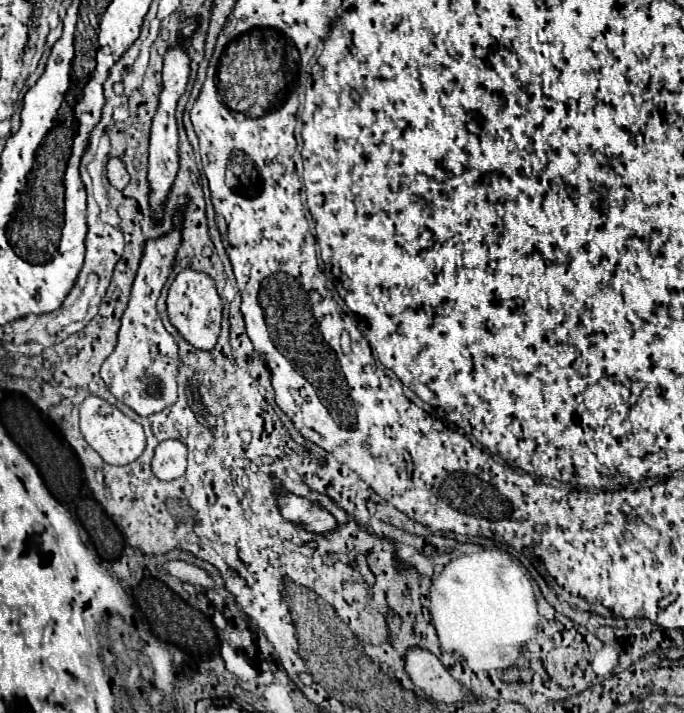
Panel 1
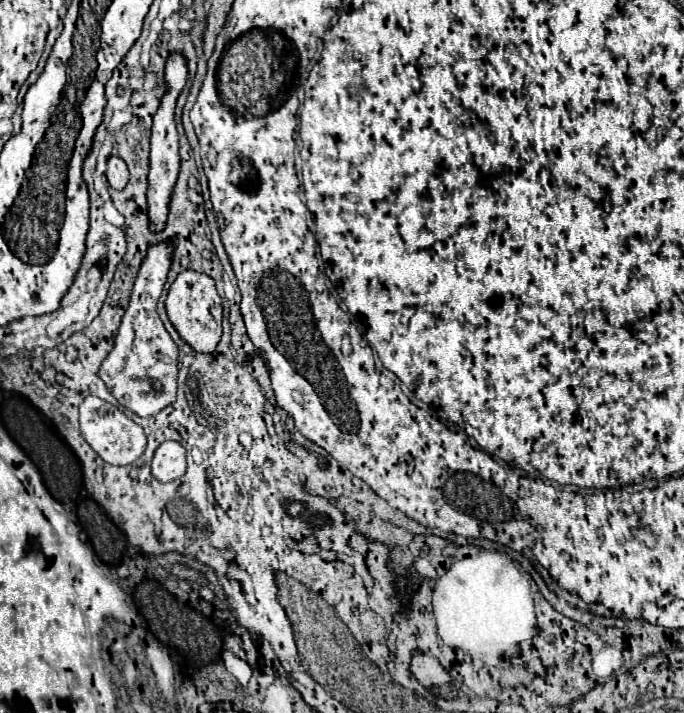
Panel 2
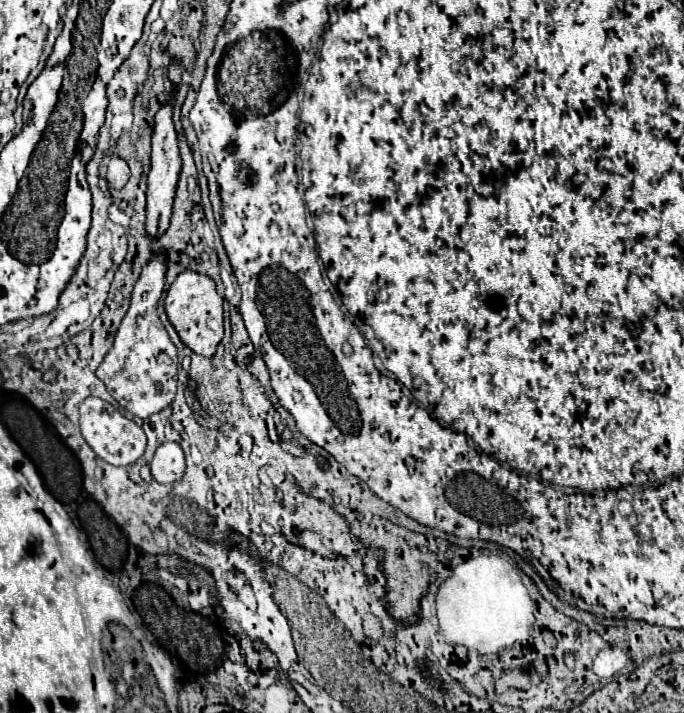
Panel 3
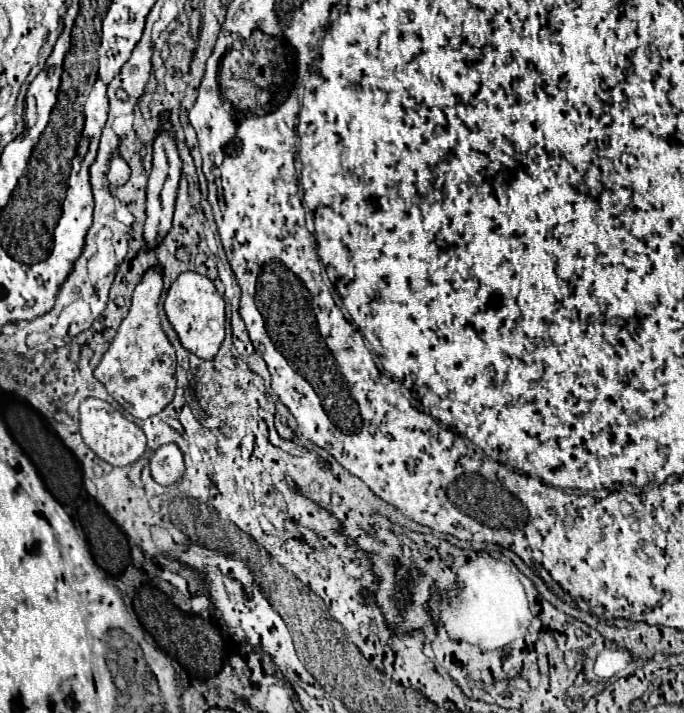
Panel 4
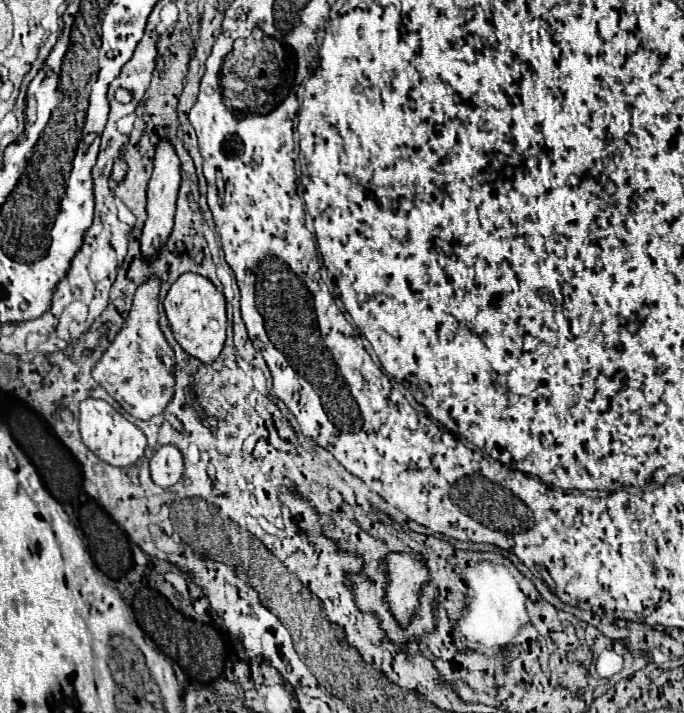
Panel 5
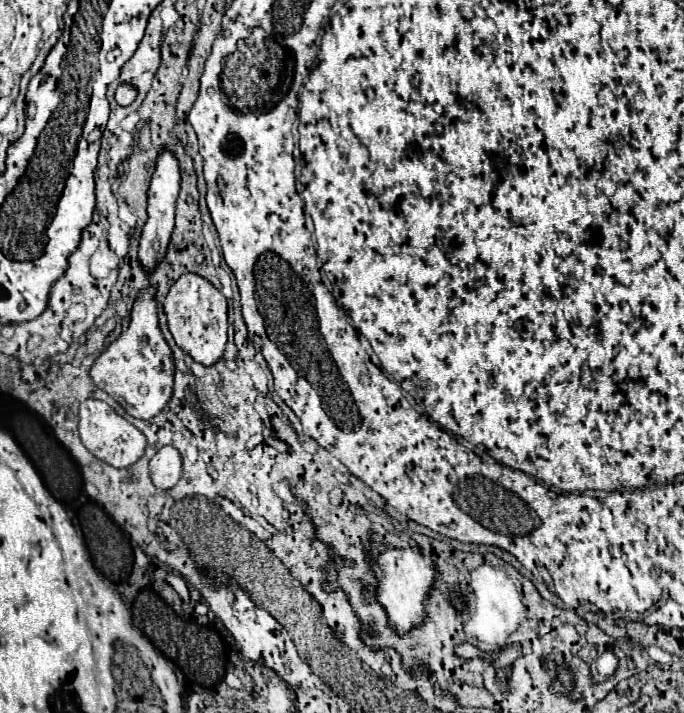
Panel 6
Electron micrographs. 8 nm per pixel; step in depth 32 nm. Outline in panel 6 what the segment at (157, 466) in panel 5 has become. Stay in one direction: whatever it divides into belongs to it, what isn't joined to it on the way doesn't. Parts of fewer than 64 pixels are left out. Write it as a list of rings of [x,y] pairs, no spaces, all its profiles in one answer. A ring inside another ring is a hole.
[[[164,446],[150,460],[152,484],[160,490],[170,490],[182,476],[182,458],[172,446]]]

